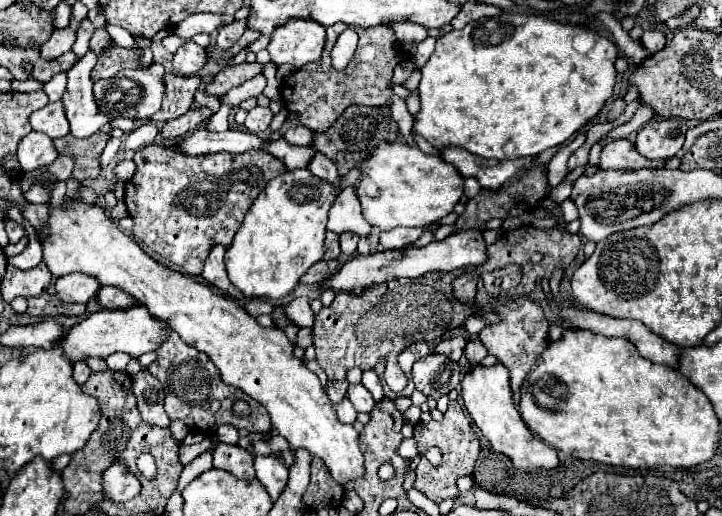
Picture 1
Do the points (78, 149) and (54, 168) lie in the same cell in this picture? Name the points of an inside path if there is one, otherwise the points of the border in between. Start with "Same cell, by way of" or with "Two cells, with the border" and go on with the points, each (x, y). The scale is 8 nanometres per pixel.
Two cells, with the border (59, 155), (70, 155), (74, 159), (75, 166), (74, 171), (72, 172), (72, 177)

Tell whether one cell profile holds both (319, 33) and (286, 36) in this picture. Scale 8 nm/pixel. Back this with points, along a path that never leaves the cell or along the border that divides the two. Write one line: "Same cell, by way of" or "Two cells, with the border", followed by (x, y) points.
Same cell, by way of (304, 34)

